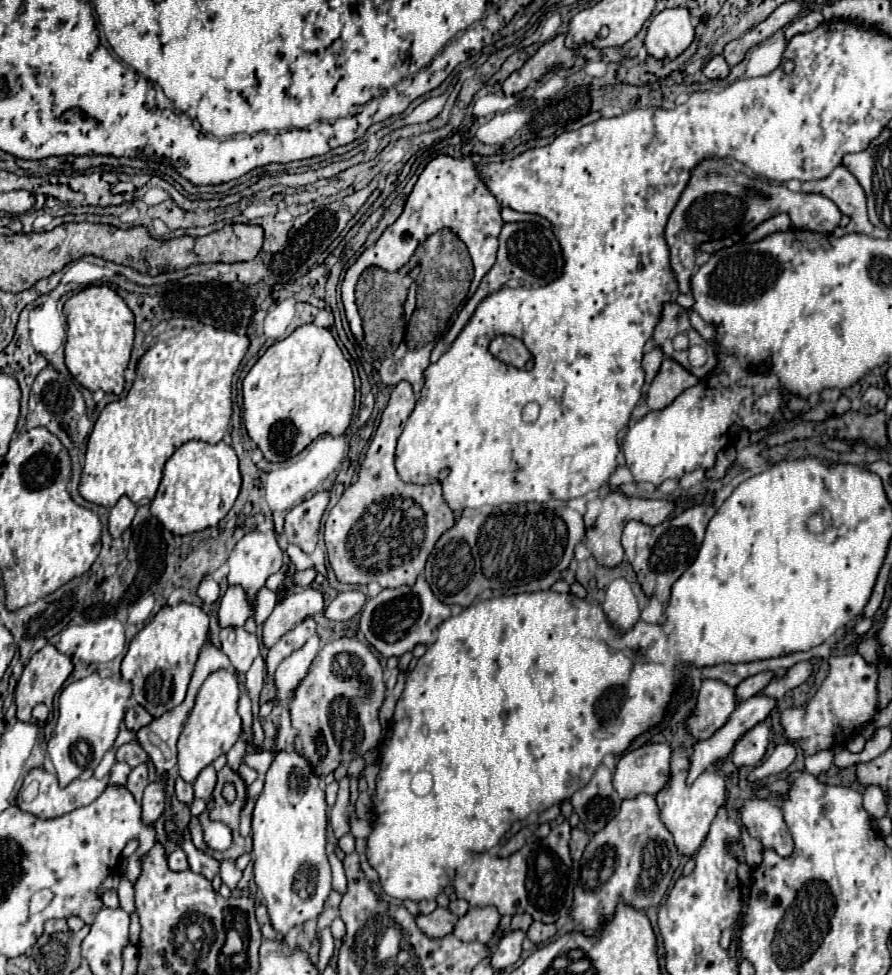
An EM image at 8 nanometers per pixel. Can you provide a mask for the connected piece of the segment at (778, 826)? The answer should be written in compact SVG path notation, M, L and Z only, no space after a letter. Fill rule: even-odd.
M751 798L739 810L741 822L747 826L753 838L759 838L765 848L777 850L781 856L789 856L793 852L793 840L789 828L785 824L783 812L775 802Z

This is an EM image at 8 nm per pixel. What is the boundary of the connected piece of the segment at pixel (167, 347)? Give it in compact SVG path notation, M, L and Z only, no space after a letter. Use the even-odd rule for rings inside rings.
M205 326L195 332L185 328L181 334L157 340L137 364L137 378L129 390L129 394L121 400L115 400L103 408L99 414L93 432L87 440L85 464L81 472L79 494L93 504L113 508L121 496L129 496L133 502L141 498L153 498L157 486L163 476L163 466L171 458L171 454L189 440L203 440L209 444L217 444L229 432L231 420L231 384L233 374L239 368L247 352L249 340L247 336L239 336L235 332L217 330L213 326Z

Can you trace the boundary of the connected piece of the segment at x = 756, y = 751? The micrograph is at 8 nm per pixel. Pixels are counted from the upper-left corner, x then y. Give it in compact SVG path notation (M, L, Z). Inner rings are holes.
M765 722L757 724L749 732L741 736L741 740L733 748L733 764L735 766L757 766L769 744L769 728Z

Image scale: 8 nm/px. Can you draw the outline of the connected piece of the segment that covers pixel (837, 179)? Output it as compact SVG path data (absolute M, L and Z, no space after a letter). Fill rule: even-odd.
M839 164L825 180L803 182L801 190L823 194L829 200L833 200L841 210L841 214L851 218L851 222L845 226L845 232L861 232L861 234L873 232L873 224L867 218L865 192L859 180L843 164Z

